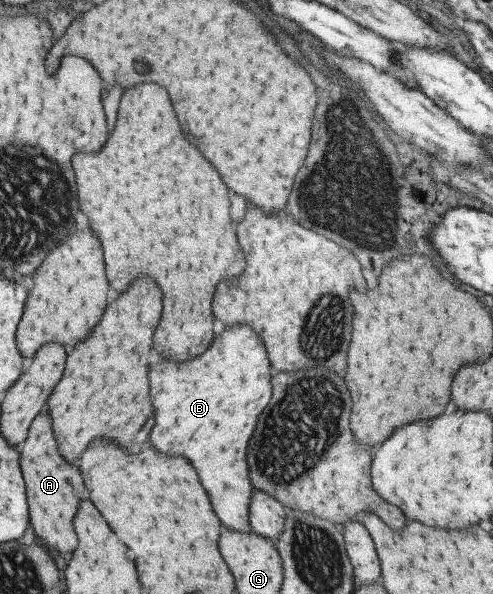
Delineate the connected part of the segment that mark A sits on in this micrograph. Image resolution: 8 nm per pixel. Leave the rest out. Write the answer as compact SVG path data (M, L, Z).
M38 414L28 428L28 438L22 444L20 452L20 470L26 484L26 500L28 502L29 522L36 536L58 554L70 554L66 550L76 548L76 534L72 532L72 516L76 514L76 506L82 498L82 480L78 470L72 464L66 464L56 450L56 442L50 432L50 418L46 414Z

